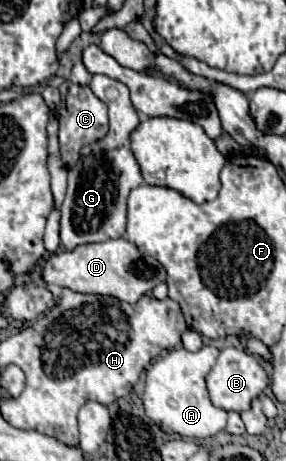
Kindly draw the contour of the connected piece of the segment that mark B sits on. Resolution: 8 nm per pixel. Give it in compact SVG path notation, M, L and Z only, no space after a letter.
M226 347L220 351L220 357L216 361L216 365L210 369L208 377L206 377L206 385L208 385L208 393L210 393L210 401L224 409L224 411L236 411L242 413L246 409L250 409L250 403L262 395L268 387L268 375L264 365L258 361L258 357L248 355L244 349L236 349L236 347Z

